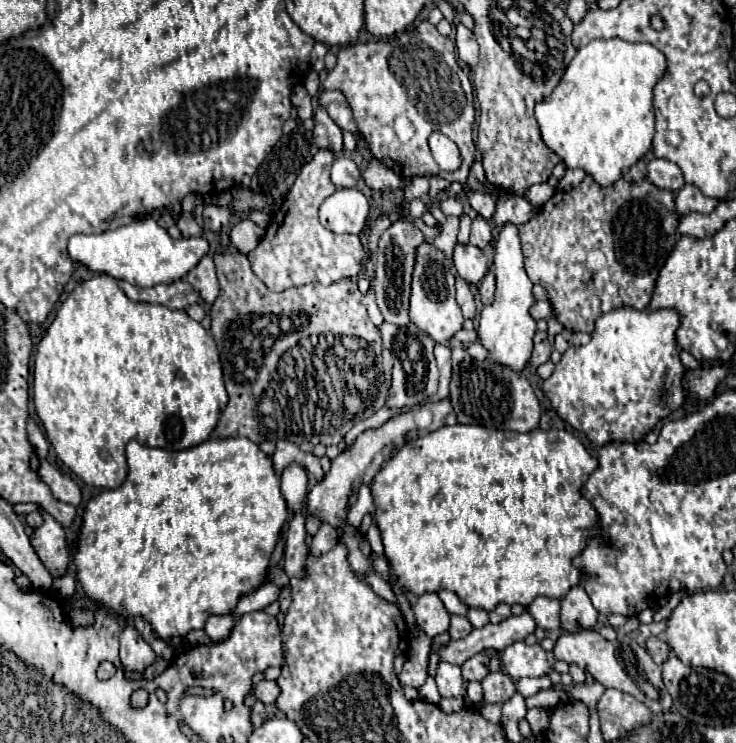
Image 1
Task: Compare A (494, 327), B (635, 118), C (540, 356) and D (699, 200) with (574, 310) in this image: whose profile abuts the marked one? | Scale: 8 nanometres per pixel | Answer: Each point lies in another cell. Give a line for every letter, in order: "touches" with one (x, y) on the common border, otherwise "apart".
A: touches (523, 257)
B: touches (618, 179)
C: apart
D: touches (675, 206)

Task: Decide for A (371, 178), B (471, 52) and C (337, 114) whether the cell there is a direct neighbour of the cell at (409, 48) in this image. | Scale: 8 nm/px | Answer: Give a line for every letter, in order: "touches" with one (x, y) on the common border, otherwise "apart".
A: touches (386, 166)
B: touches (460, 63)
C: touches (348, 104)

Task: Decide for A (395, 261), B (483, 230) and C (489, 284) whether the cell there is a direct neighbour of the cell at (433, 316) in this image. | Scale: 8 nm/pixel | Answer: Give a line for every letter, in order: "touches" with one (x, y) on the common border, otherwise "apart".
A: touches (411, 281)
B: apart
C: apart

